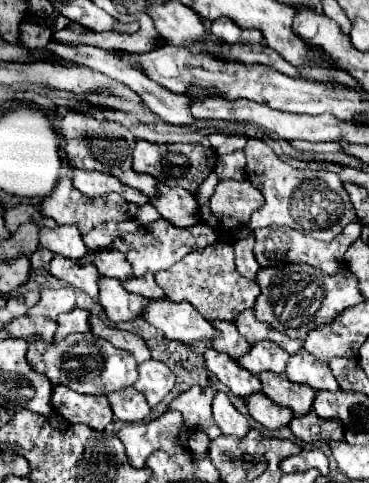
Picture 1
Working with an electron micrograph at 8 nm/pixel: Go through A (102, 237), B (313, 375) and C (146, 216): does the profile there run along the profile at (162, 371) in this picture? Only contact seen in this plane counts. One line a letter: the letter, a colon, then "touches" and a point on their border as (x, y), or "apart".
A: apart
B: apart
C: apart

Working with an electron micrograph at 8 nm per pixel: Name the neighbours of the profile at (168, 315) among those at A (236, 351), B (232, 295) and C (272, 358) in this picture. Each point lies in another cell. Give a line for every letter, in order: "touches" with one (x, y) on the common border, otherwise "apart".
A: touches (217, 329)
B: touches (193, 307)
C: apart

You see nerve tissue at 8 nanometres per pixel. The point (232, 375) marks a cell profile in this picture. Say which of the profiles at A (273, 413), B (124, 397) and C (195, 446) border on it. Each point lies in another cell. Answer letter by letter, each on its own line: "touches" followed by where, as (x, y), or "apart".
A: touches (253, 393)
B: apart
C: apart

